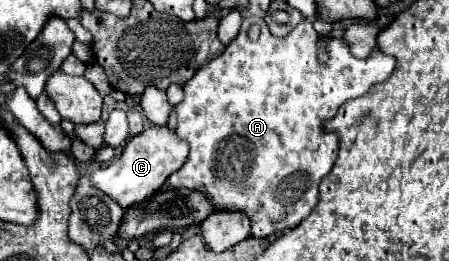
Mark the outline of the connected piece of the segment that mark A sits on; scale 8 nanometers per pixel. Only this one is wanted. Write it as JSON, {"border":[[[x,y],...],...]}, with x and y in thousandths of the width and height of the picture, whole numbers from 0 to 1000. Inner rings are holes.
{"border":[[[546,65],[532,134],[506,172],[501,203],[488,211],[488,218],[479,218],[470,241],[452,249],[452,257],[434,280],[434,295],[430,295],[421,318],[408,326],[408,341],[412,341],[412,379],[408,379],[408,395],[399,395],[399,402],[390,410],[390,425],[394,425],[394,517],[421,548],[421,602],[416,602],[412,632],[376,678],[376,701],[399,701],[399,716],[385,716],[385,724],[412,724],[412,716],[416,716],[416,724],[430,724],[430,732],[448,739],[452,755],[461,755],[461,770],[465,770],[479,801],[497,801],[497,808],[537,808],[537,816],[546,816],[546,824],[555,831],[555,847],[559,847],[559,900],[572,908],[572,916],[599,908],[599,900],[608,900],[608,893],[644,885],[644,877],[653,877],[653,870],[661,870],[661,862],[697,808],[697,793],[706,785],[706,755],[710,755],[710,701],[715,701],[715,686],[742,648],[746,609],[751,609],[751,579],[755,579],[755,525],[751,525],[751,510],[728,510],[728,502],[719,502],[719,471],[733,464],[733,456],[742,456],[746,433],[755,425],[755,410],[759,410],[773,379],[813,364],[835,318],[853,318],[853,310],[875,280],[875,264],[880,264],[875,218],[853,211],[844,188],[831,188],[826,211],[822,211],[817,226],[791,226],[791,218],[777,203],[777,180],[773,180],[773,165],[768,165],[764,149],[733,149],[724,172],[715,172],[710,149],[715,149],[715,142],[710,142],[706,119],[697,111],[693,80],[684,80],[684,73],[675,73],[675,80],[670,80],[648,126],[639,126],[635,142],[608,142],[604,119],[599,119],[599,103],[595,103],[595,88],[590,88],[586,73],[577,73],[577,65]],[[563,88],[572,88],[579,111],[577,149],[572,149],[568,165],[550,149],[550,119],[555,119],[555,103],[559,103]],[[710,180],[724,180],[728,203],[733,203],[733,234],[728,234],[724,249],[715,249],[715,241],[706,234],[706,188],[710,188]]]}

